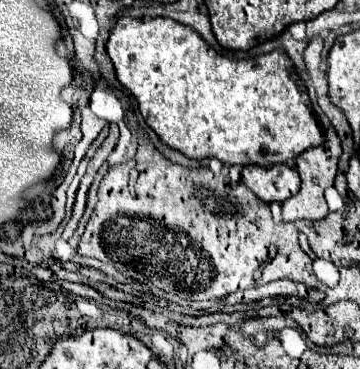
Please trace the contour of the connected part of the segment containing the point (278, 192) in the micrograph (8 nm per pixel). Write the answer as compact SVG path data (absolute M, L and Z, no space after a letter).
M285 164L259 168L259 166L245 166L241 172L243 184L253 190L253 194L267 202L267 204L283 204L287 198L297 194L299 190L299 174L295 168Z

